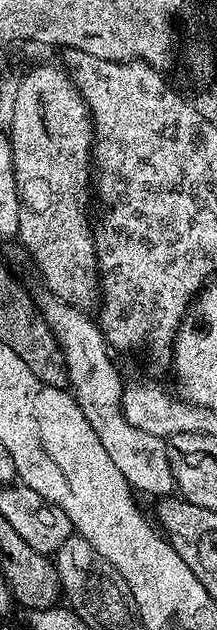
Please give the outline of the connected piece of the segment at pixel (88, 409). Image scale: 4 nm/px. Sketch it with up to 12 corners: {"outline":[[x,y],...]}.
{"outline":[[51,292],[36,298],[68,388],[123,479],[174,492],[165,438],[121,409],[100,324]]}

